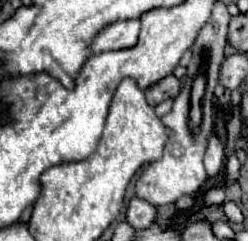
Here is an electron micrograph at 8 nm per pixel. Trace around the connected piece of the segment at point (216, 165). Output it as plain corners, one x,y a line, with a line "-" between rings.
213,135
209,139
209,147
207,147
207,153
205,153
205,171
207,175
213,179
221,173
223,169
223,163
225,163
225,153
223,153
223,145
221,141
217,139
217,135

